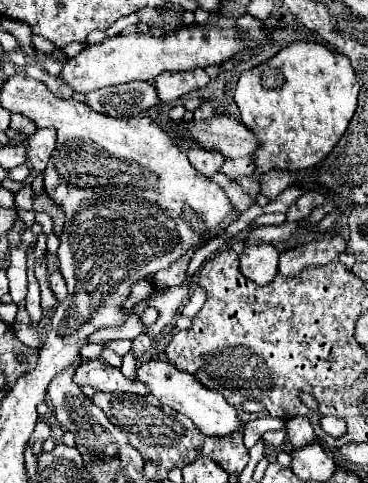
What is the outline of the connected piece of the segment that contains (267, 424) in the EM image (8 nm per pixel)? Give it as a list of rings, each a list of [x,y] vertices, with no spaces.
[[[259,418],[247,422],[245,426],[245,446],[251,448],[259,442],[259,438],[268,431],[271,430],[281,430],[283,428],[283,420],[280,418]]]

